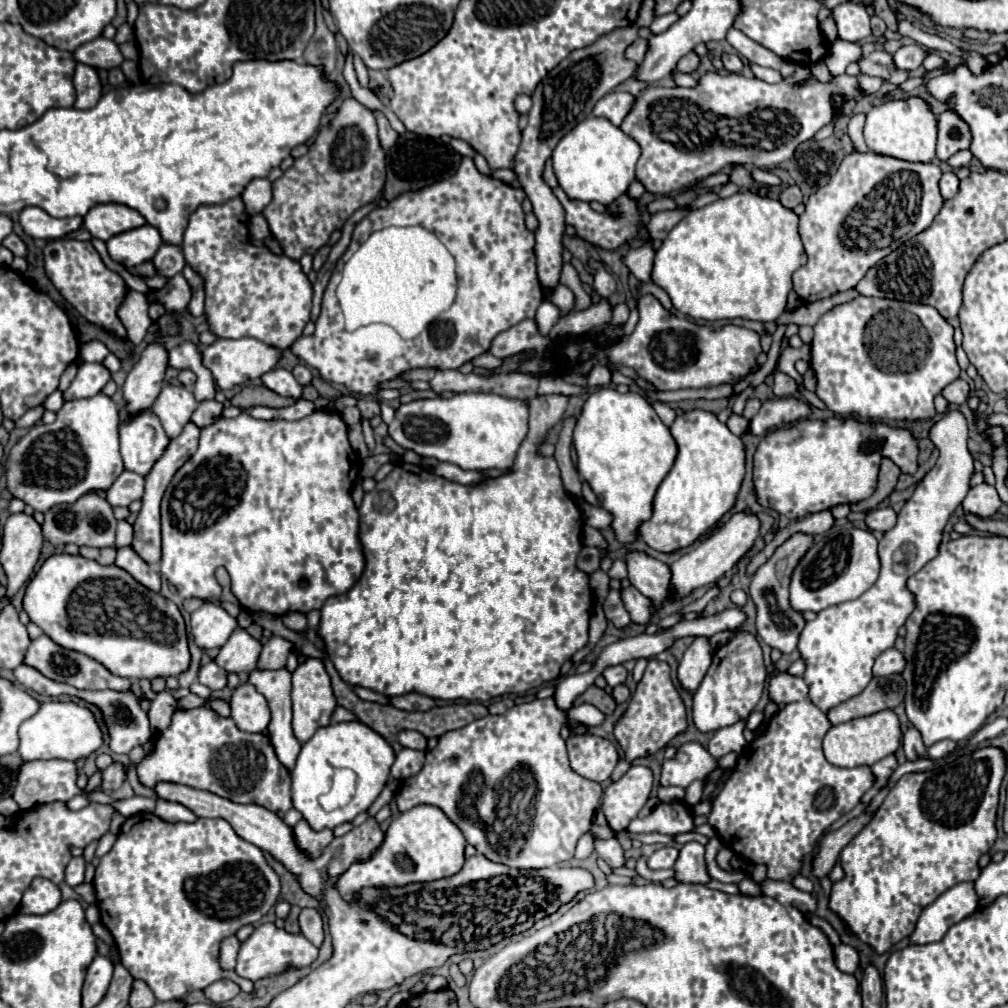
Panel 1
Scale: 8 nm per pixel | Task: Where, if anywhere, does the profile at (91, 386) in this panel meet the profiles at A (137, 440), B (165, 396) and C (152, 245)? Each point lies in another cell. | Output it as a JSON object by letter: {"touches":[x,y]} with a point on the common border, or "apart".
{"A":"apart","B":"apart","C":"apart"}

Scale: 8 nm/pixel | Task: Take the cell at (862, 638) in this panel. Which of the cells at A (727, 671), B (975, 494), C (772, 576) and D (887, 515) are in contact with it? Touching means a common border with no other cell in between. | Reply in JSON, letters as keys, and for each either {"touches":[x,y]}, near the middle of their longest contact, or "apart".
{"A":"apart","B":{"touches":[964,497]},"C":{"touches":[799,635]},"D":{"touches":[894,525]}}

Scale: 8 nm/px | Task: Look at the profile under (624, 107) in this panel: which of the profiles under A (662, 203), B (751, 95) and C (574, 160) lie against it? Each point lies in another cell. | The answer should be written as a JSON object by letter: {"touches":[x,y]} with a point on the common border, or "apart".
{"A":"apart","B":{"touches":[629,110]},"C":{"touches":[607,119]}}

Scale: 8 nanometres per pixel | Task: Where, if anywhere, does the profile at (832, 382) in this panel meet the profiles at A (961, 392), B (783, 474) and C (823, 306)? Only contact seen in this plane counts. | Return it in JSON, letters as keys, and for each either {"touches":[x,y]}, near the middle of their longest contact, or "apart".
{"A":{"touches":[947,384]},"B":{"touches":[862,419]},"C":{"touches":[833,307]}}

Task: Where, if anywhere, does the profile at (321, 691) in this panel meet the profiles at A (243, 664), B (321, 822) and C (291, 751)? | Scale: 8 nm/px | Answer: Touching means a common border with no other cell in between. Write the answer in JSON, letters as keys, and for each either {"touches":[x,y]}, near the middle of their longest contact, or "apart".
{"A":"apart","B":{"touches":[315,732]},"C":{"touches":[292,712]}}

